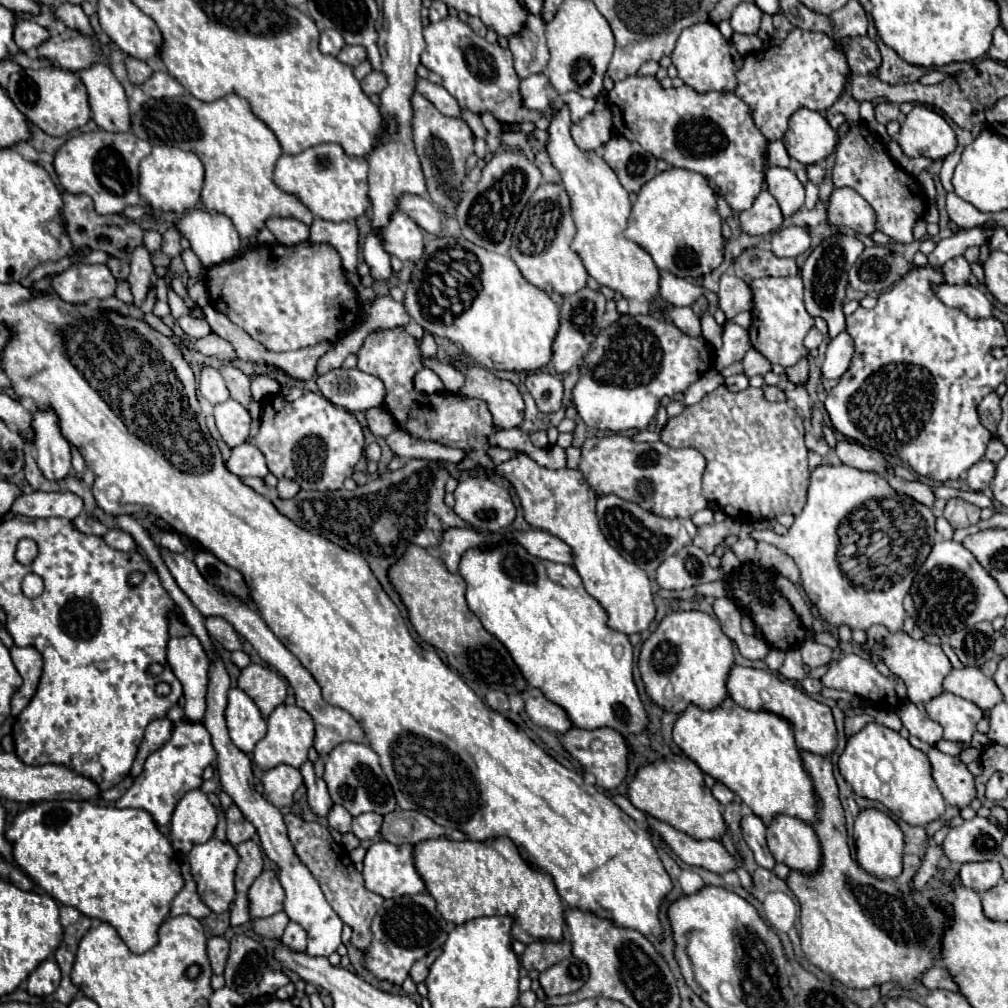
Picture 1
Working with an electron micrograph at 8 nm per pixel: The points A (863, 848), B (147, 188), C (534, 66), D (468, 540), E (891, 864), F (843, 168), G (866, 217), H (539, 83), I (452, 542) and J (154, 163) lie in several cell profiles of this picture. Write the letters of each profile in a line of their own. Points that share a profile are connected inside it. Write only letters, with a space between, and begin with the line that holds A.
A E
B J
C
D I
F
G
H

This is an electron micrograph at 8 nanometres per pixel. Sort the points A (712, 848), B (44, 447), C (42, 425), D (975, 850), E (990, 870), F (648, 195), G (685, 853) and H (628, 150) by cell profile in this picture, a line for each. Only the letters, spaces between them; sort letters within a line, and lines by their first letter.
A G
B C
D
E
F
H

